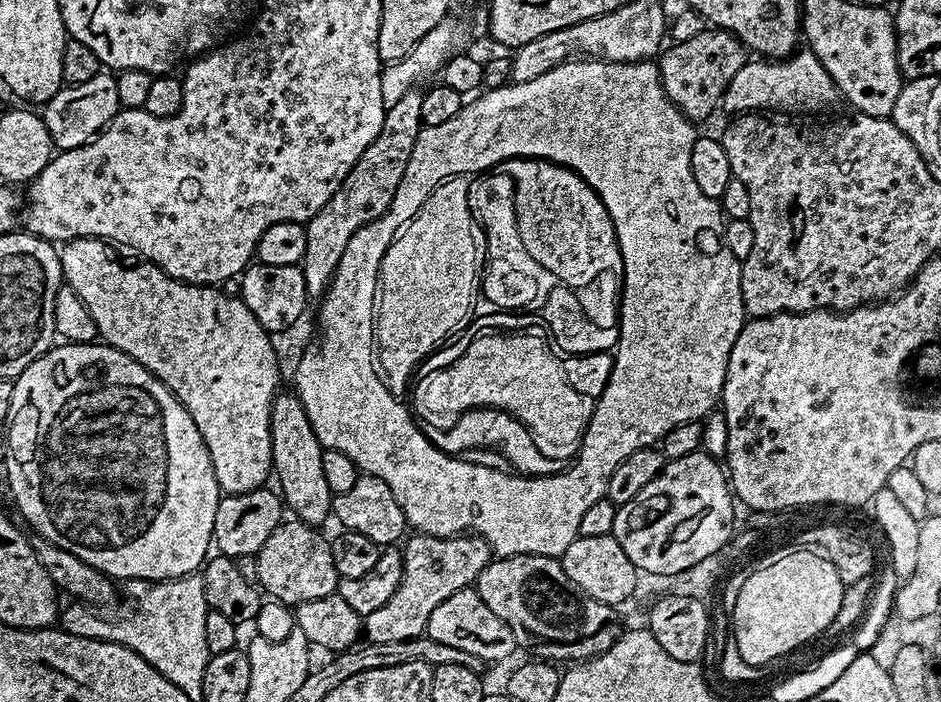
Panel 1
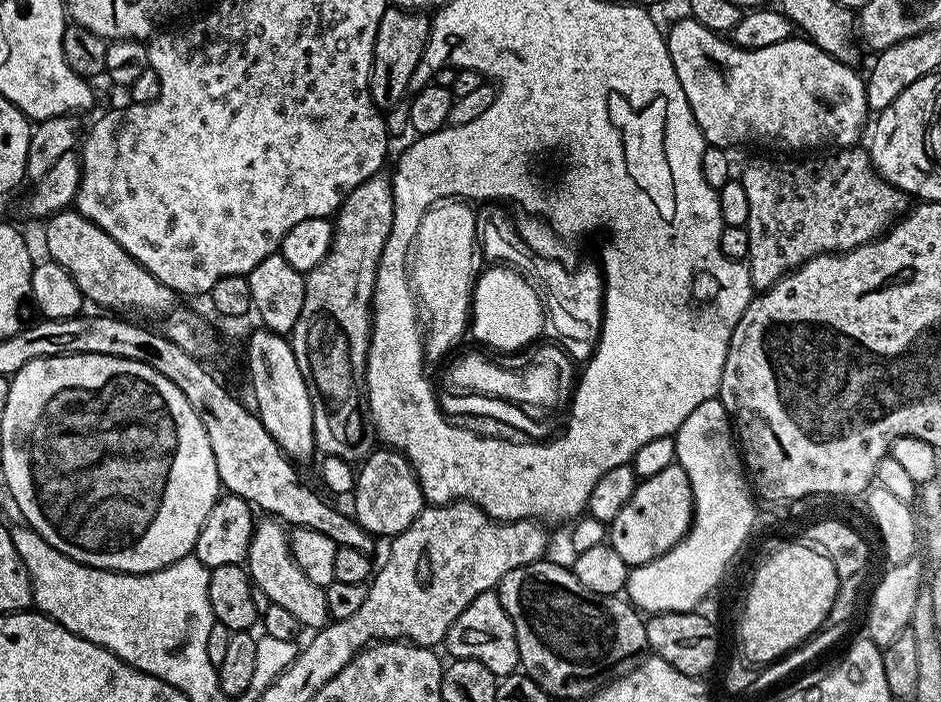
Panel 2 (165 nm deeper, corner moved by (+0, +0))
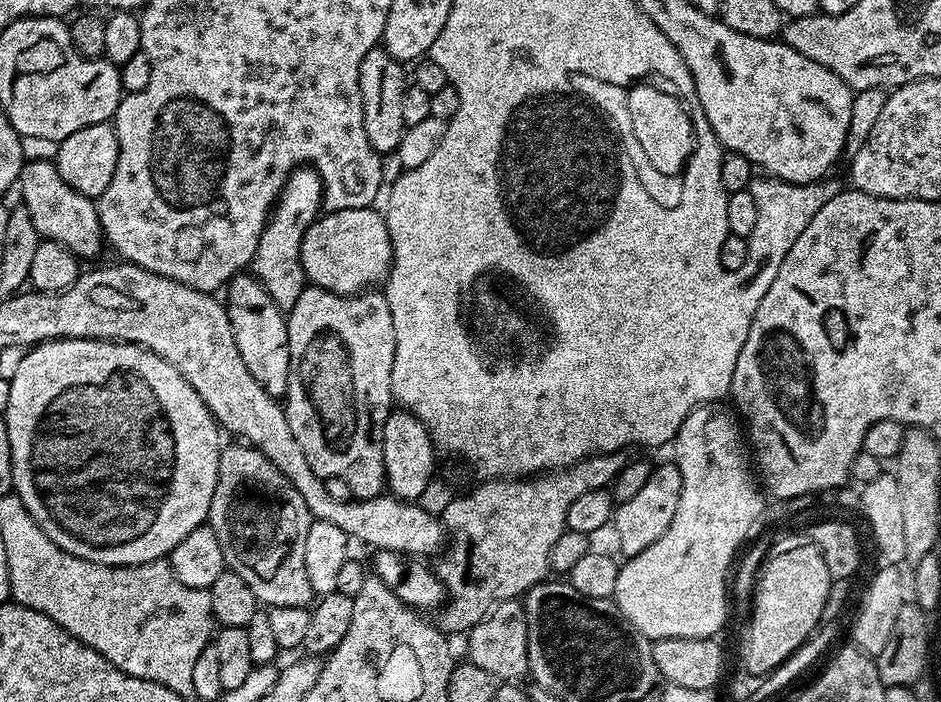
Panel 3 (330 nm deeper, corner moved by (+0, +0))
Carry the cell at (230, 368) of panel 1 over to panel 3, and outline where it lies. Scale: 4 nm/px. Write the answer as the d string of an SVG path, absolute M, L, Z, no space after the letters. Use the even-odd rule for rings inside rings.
M29 159L20 171L18 192L19 188L20 196L24 199L21 200L22 207L30 214L30 222L34 222L34 230L38 230L41 238L66 246L66 250L84 262L99 254L102 233L93 197L83 196L73 188L68 188L51 159Z

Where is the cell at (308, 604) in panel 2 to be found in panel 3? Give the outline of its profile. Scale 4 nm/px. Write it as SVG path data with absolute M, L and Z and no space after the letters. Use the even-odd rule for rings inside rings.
M247 442L225 443L220 449L218 478L214 486L214 498L210 502L206 523L212 527L218 537L218 546L222 546L222 558L227 571L238 574L250 590L254 590L261 605L274 606L308 606L313 603L314 593L310 578L306 578L306 530L310 523L310 513L302 494L256 448Z

